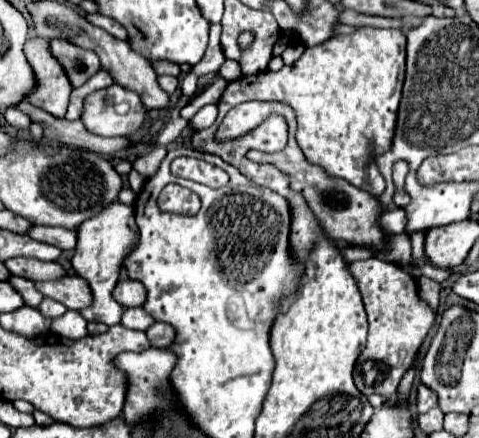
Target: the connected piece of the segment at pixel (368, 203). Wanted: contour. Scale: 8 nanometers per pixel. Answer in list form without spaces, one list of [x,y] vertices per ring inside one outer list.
[[[288,105],[286,110],[286,118],[288,124],[288,144],[282,152],[276,152],[276,154],[266,154],[266,152],[258,152],[258,150],[250,150],[246,154],[246,158],[254,160],[254,162],[264,162],[264,164],[274,164],[278,170],[282,170],[284,174],[288,174],[290,178],[290,190],[298,192],[304,196],[304,200],[308,202],[310,210],[314,212],[316,220],[322,224],[324,232],[338,244],[354,244],[354,246],[376,246],[376,248],[384,248],[384,234],[380,232],[380,228],[376,226],[376,220],[380,216],[380,204],[378,200],[348,184],[346,180],[342,178],[334,178],[330,174],[326,174],[326,170],[322,170],[320,166],[314,166],[310,164],[300,146],[296,144],[296,138],[294,138],[294,132],[296,132],[296,114],[294,110]]]

